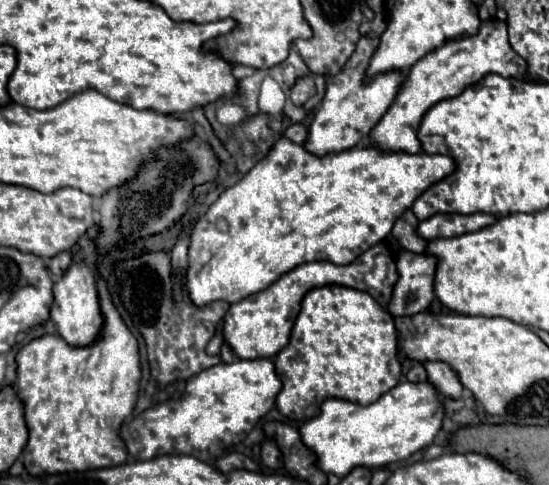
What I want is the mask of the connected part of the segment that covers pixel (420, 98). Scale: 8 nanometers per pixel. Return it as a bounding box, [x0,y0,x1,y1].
[369,18,527,154]

